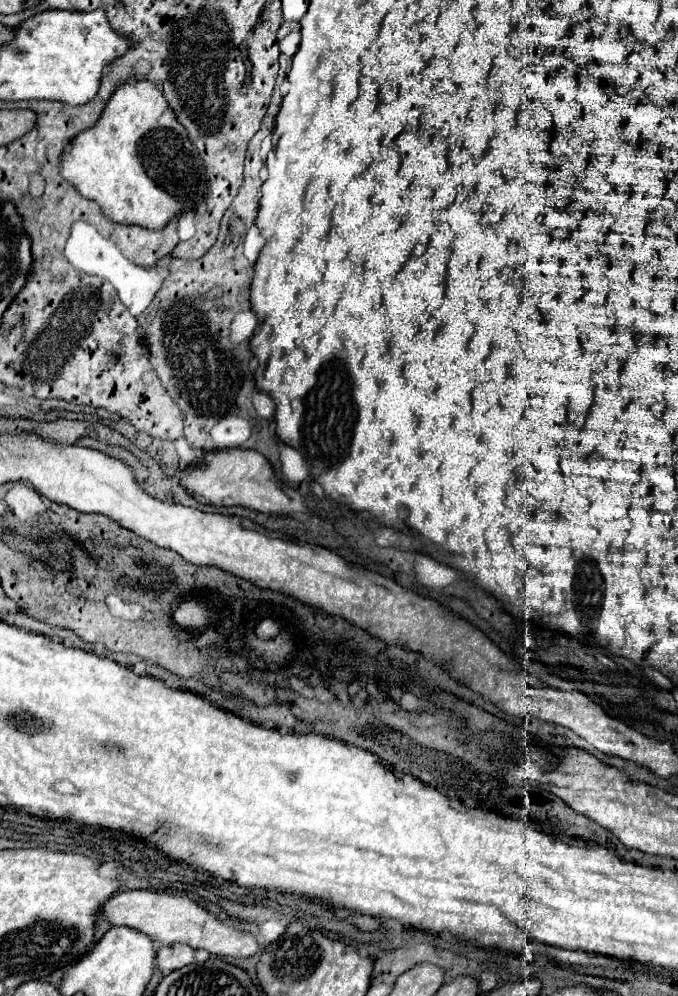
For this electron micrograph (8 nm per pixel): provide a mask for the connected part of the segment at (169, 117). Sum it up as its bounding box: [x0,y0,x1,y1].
[61,80,207,230]

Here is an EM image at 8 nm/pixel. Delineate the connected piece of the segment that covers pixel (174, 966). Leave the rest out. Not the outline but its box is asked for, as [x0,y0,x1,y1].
[157,944,193,974]

